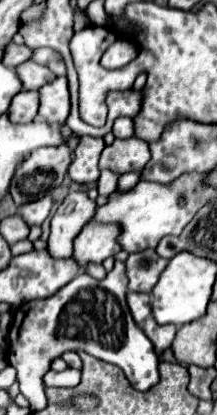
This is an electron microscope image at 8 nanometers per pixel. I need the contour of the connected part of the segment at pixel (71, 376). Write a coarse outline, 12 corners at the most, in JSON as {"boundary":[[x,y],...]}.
{"boundary":[[67,368],[47,372],[45,386],[75,388],[81,372]]}

